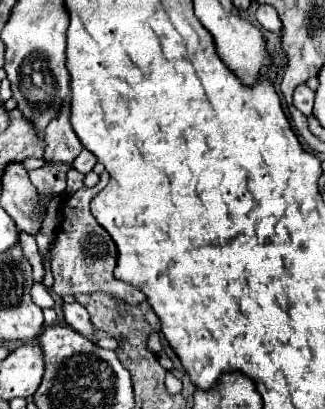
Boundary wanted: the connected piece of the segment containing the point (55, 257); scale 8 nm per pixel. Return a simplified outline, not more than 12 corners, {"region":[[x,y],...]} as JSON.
{"region":[[108,183],[68,195],[50,249],[52,291],[146,295],[114,277],[116,243],[90,213]]}

